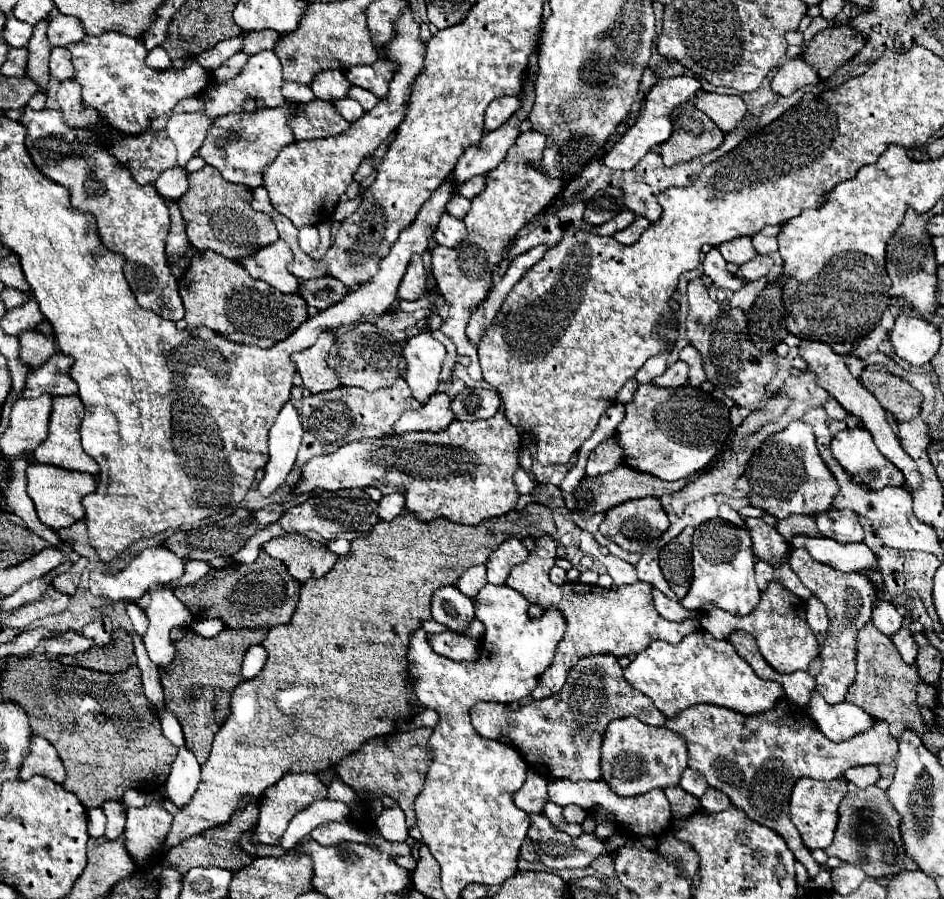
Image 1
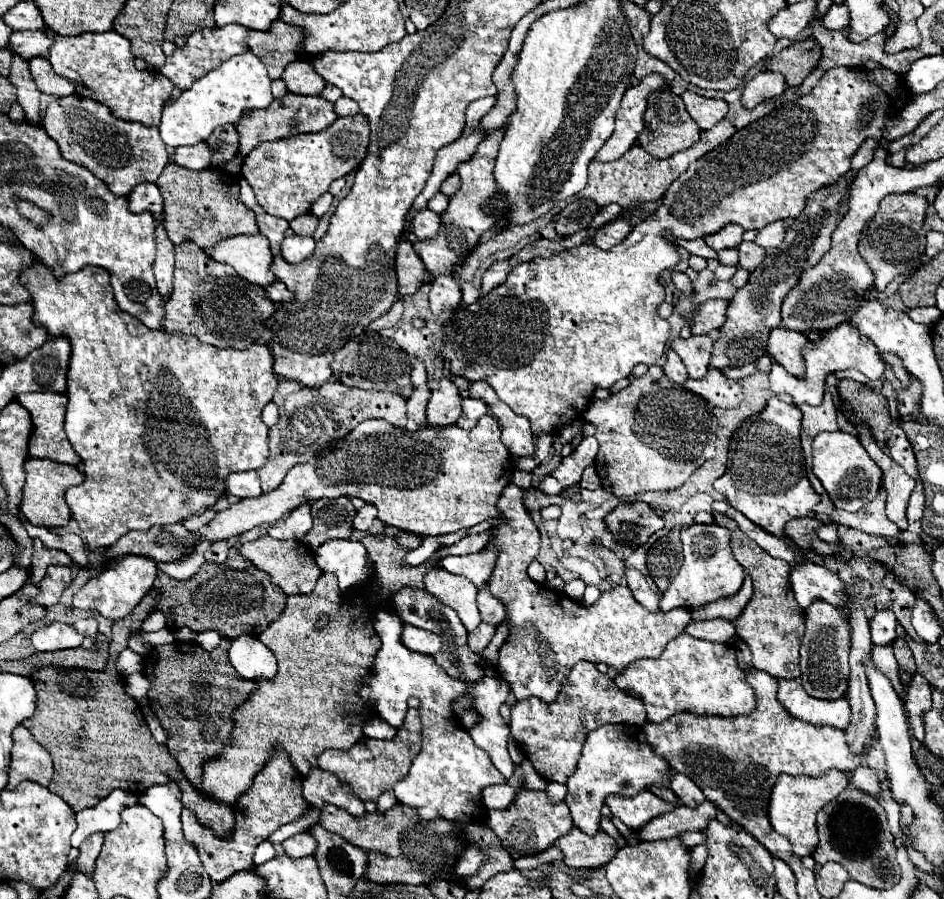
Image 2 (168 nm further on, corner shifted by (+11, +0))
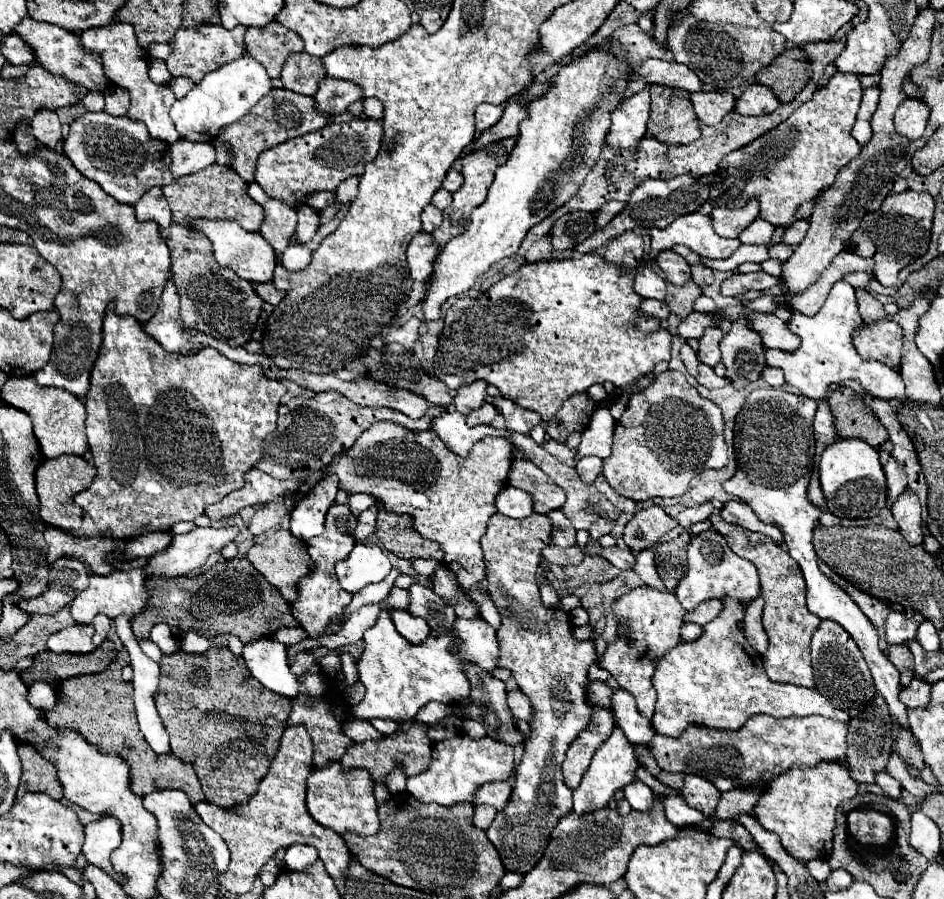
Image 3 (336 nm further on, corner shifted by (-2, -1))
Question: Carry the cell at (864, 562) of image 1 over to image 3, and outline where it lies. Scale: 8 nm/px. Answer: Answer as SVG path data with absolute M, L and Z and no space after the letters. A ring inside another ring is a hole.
M727 502L723 506L723 510L719 512L723 516L725 522L729 524L737 524L745 530L751 530L751 532L761 532L761 534L767 534L771 536L777 544L783 544L783 534L777 526L771 526L771 524L765 524L765 522L759 522L757 514L745 504L745 502Z

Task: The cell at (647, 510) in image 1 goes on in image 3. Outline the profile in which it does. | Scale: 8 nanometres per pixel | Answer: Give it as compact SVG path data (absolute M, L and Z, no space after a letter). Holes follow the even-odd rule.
M661 506L639 510L623 530L623 542L633 552L653 548L669 530L677 526L677 520L665 514Z

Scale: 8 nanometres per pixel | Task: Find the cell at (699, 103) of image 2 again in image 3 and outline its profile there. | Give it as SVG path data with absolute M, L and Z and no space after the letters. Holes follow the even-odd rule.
M695 92L691 94L691 102L697 118L707 126L715 126L733 110L735 96L729 92Z

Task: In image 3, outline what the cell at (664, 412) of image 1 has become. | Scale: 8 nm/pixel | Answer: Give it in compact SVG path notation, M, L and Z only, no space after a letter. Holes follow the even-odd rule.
M667 370L655 376L655 384L647 390L633 394L627 410L615 424L613 436L613 454L605 460L605 478L607 482L625 498L635 502L651 498L675 498L687 492L691 478L701 474L707 468L725 468L727 466L727 446L723 440L723 416L719 406L699 396L699 392L687 382L681 372Z

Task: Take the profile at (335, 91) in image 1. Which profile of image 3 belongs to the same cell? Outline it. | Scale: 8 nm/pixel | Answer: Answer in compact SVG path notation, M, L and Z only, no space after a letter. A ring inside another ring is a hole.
M307 52L291 54L281 70L281 82L287 90L313 96L317 92L319 80L325 76L323 62Z

